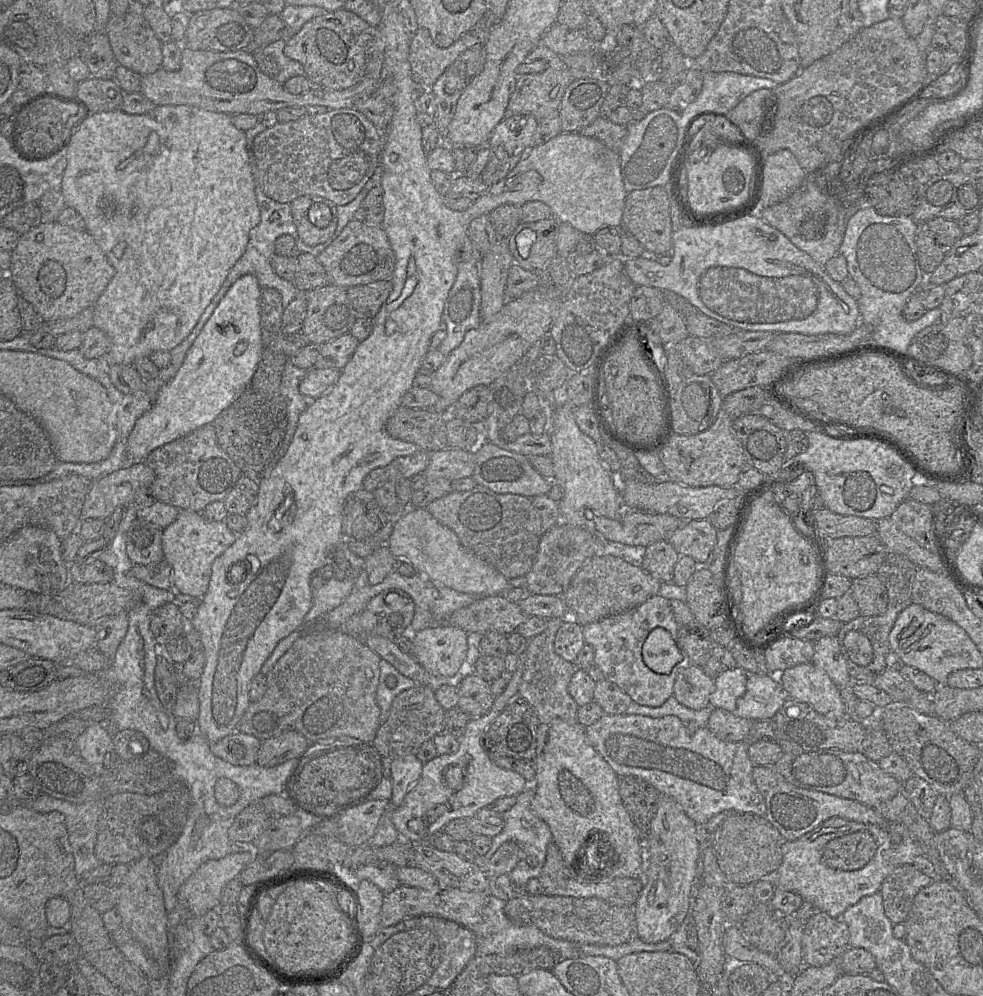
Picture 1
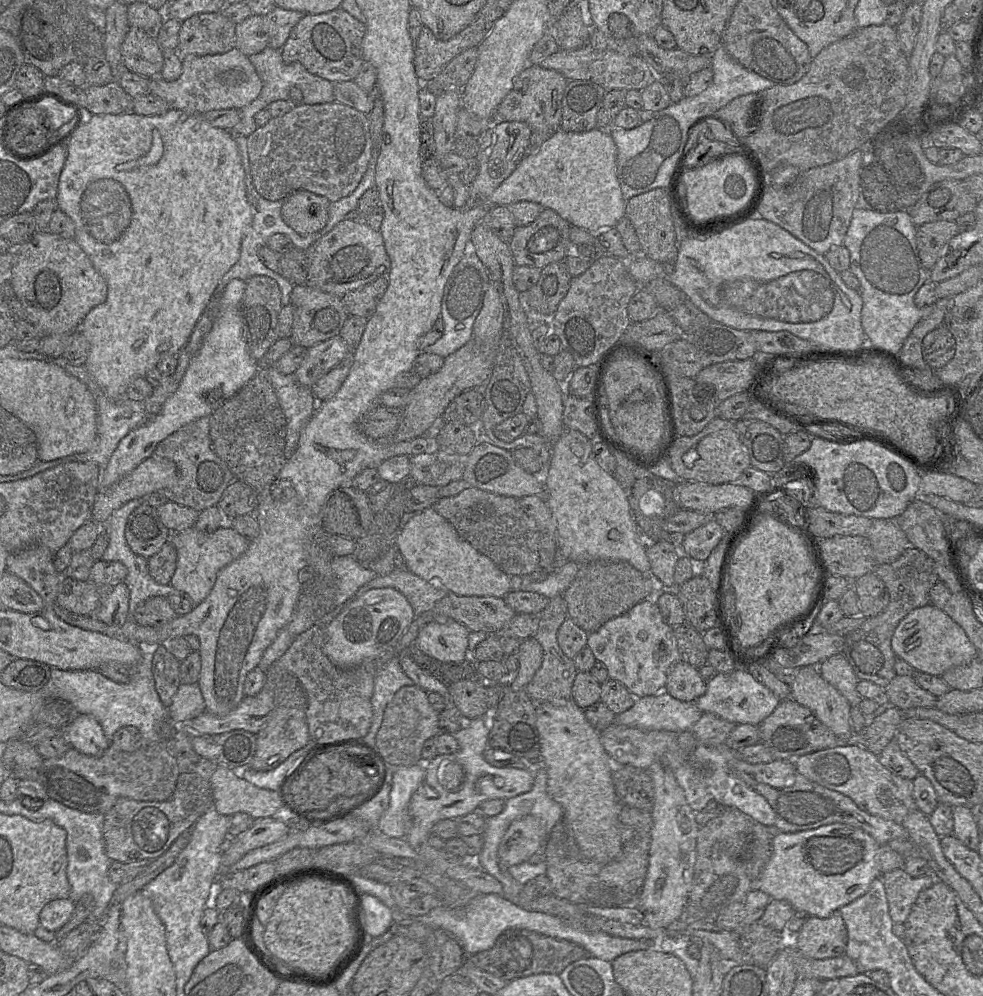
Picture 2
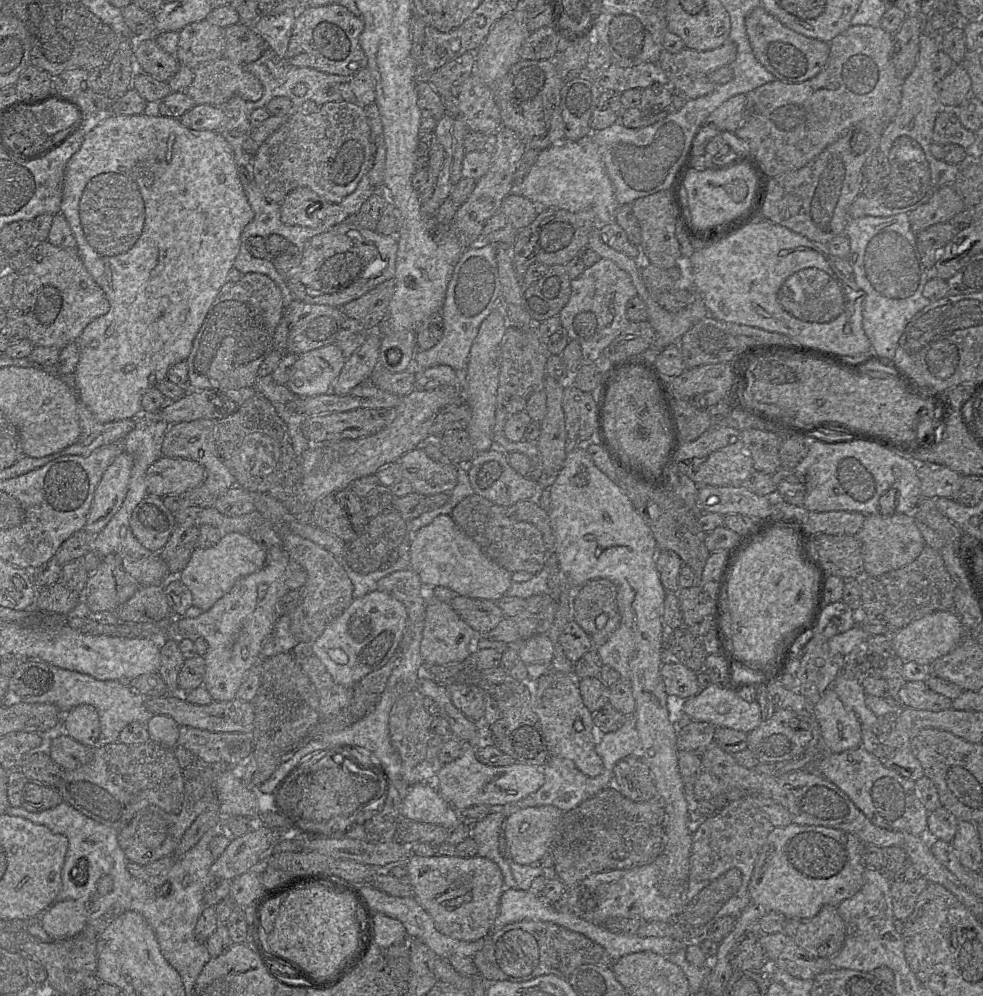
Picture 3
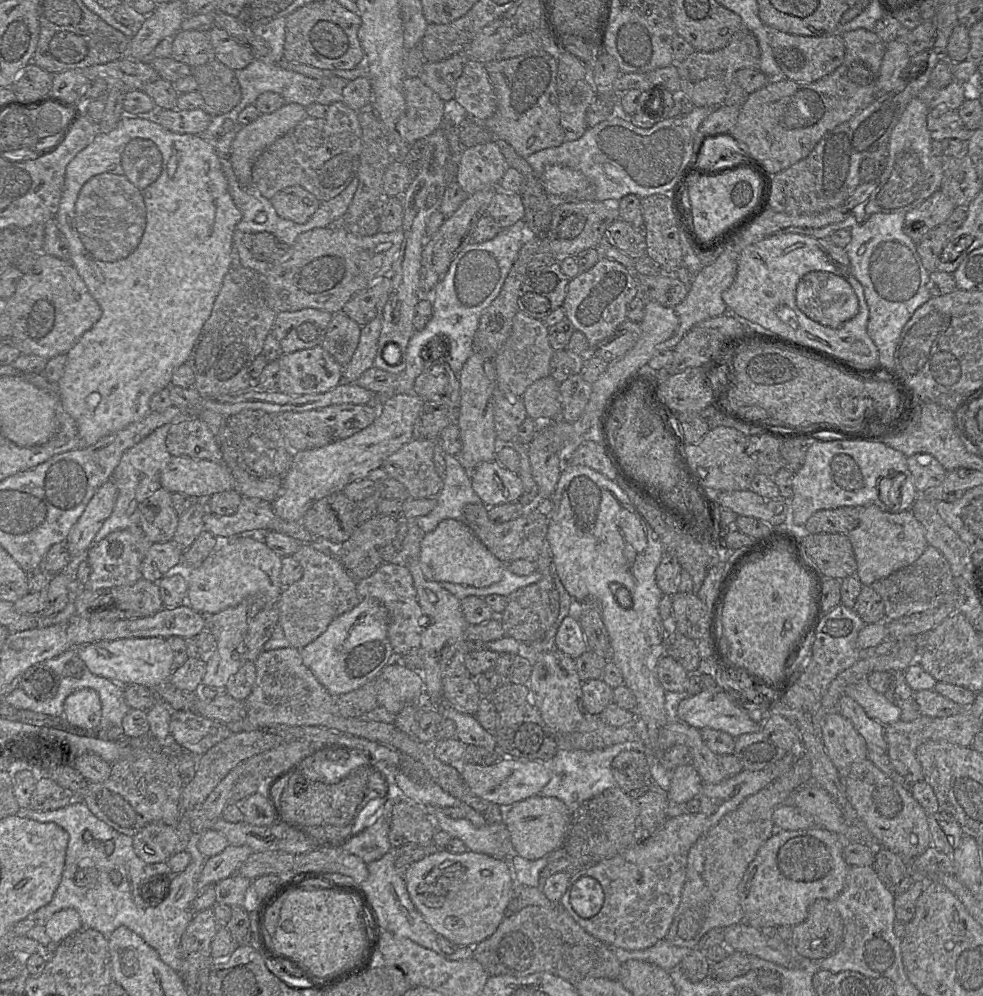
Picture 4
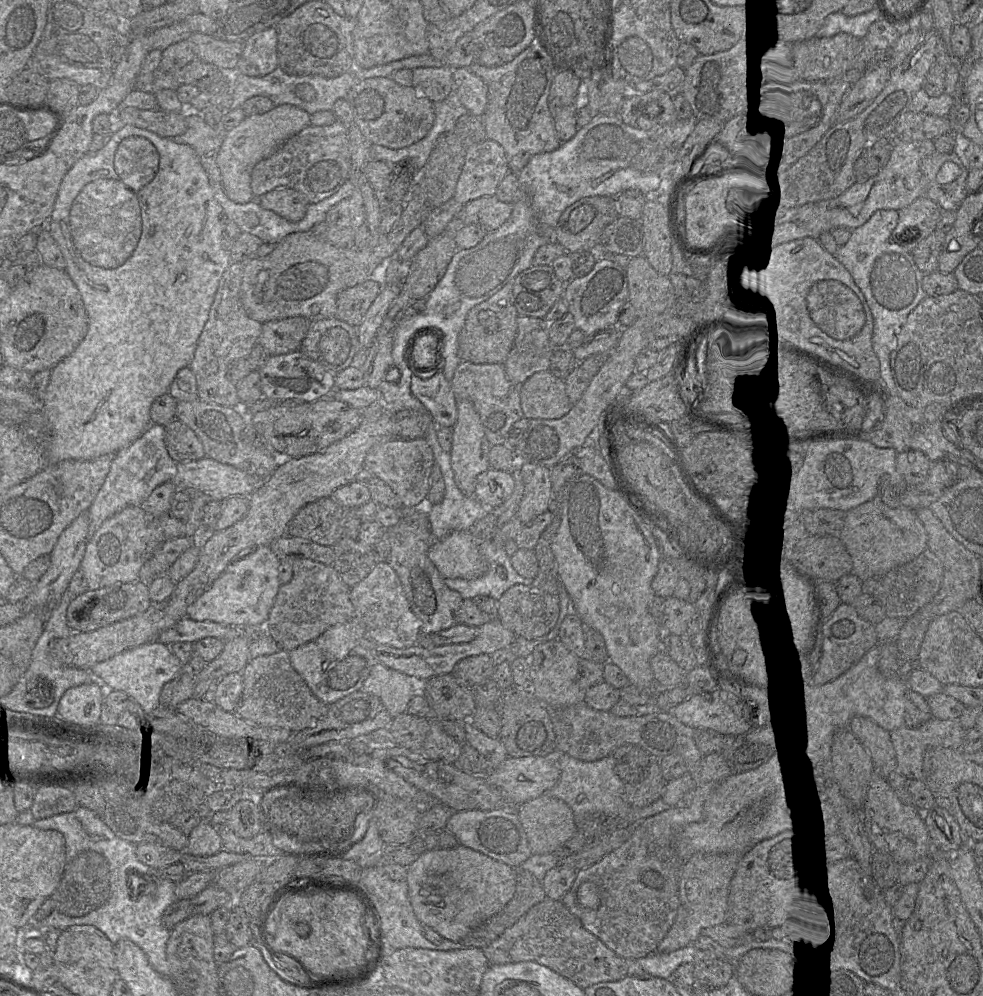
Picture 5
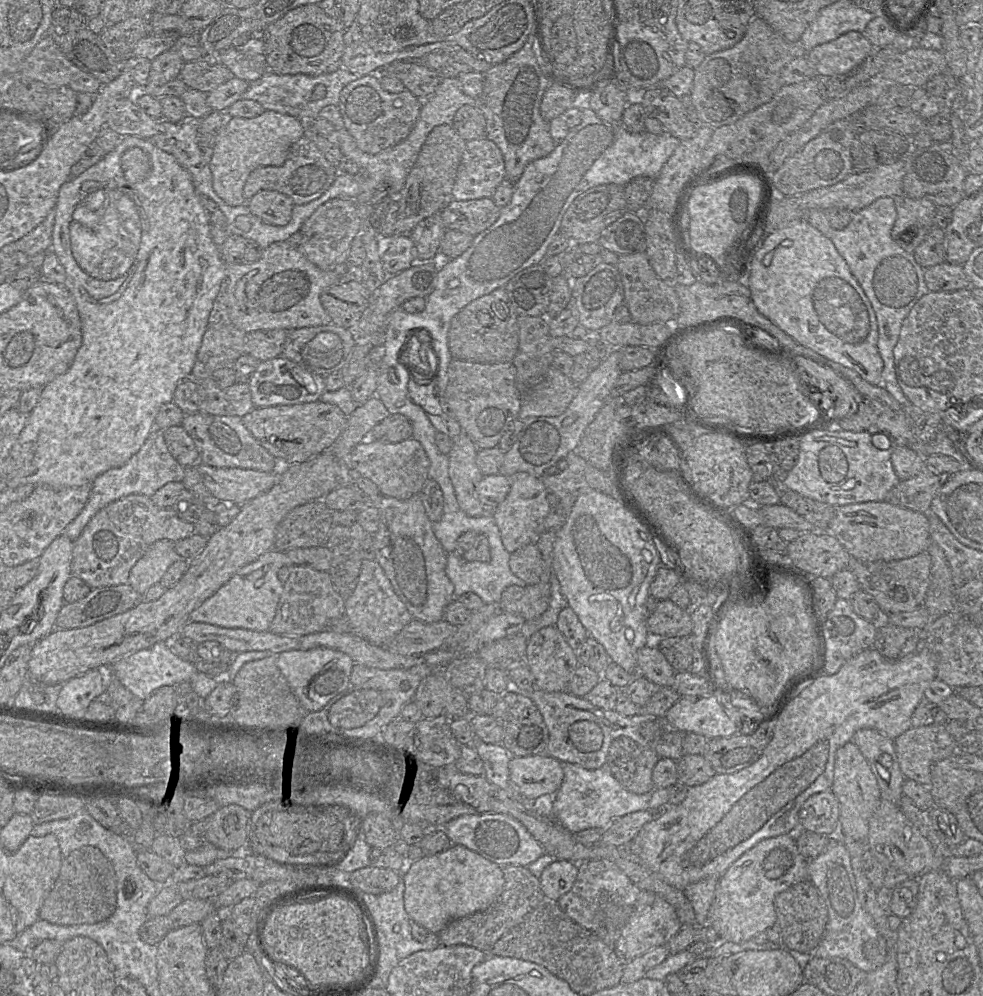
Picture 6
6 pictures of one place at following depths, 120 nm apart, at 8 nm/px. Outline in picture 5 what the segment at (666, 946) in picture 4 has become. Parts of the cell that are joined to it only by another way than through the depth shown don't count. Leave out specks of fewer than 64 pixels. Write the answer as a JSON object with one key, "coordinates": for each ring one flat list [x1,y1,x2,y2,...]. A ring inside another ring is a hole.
{"coordinates":[[687,945,667,954,654,952,646,957,630,960,629,975,671,979,673,972,684,963,693,963,697,948]]}

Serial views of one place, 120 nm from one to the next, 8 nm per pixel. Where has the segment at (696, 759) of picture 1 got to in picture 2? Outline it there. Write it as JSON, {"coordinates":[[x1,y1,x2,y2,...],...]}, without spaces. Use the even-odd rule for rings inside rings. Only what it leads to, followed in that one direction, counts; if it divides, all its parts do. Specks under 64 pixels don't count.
{"coordinates":[[613,723,600,731,599,736,614,766,631,765,647,770,653,763,660,762,668,767,695,813,702,811,710,801,716,801,725,807,740,810,755,822,774,827,775,813,768,801,729,769,729,762,737,757,738,750,727,746,698,744,694,751,685,752,678,745,677,734,664,730,645,731]]}

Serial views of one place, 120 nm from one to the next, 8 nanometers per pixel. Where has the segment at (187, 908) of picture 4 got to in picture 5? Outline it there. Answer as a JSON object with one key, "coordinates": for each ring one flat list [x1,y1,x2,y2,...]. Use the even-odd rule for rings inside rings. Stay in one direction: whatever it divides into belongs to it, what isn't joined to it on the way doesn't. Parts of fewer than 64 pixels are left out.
{"coordinates":[[78,806,76,810,38,819,33,824,42,830,57,830,65,839,66,863,83,851,94,851,104,856,111,871,110,897,96,910,81,916,70,917,53,911,40,922,32,922,39,929,56,928,61,931,74,926,93,926,115,944,128,939,139,946,146,954,152,968,160,975,169,978,169,965,166,957,166,944,171,930,162,923,162,915,167,907,177,901,176,883,154,875,154,868,142,863,136,856,135,845,116,836,95,812],[150,879,153,883,146,883]]}

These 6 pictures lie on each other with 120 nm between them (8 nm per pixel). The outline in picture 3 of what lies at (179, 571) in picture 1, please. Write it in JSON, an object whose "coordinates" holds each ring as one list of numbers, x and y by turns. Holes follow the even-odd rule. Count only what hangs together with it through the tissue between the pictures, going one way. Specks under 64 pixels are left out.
{"coordinates":[[227,533,223,534,219,542,210,548,196,547,189,562,177,577,192,594,194,612,204,612,227,594,240,578,260,570,265,565,266,558,267,550,257,544,248,534]]}

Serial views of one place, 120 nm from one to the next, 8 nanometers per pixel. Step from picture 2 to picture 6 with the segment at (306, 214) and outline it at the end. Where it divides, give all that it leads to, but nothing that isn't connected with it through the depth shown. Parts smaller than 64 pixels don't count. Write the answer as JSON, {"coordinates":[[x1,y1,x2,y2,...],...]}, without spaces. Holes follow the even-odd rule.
{"coordinates":[[261,190,246,203,253,215,272,225,288,224,295,207,293,199,278,190]]}

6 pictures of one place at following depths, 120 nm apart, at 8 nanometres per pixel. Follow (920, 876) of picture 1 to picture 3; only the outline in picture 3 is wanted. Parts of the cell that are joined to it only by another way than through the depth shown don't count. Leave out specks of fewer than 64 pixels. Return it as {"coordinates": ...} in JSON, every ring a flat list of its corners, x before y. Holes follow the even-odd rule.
{"coordinates":[[922,876,914,881,903,879,891,881,890,893,895,919,905,921,911,915,918,896,928,884,929,882]]}

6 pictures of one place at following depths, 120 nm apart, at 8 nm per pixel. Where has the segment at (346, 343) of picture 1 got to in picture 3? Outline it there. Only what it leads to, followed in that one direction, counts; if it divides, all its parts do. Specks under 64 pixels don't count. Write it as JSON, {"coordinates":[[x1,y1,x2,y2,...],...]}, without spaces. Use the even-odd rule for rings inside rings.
{"coordinates":[[335,343,302,353,285,385,298,397,326,394,338,378,345,360]]}

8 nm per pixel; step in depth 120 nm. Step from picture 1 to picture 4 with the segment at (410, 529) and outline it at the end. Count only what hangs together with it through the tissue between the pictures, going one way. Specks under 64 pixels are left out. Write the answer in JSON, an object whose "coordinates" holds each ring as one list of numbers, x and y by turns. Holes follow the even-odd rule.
{"coordinates":[[455,519,442,520,433,531,424,535,419,561,430,568,434,581,477,588,499,582,507,568,507,564,494,556,463,521]]}

